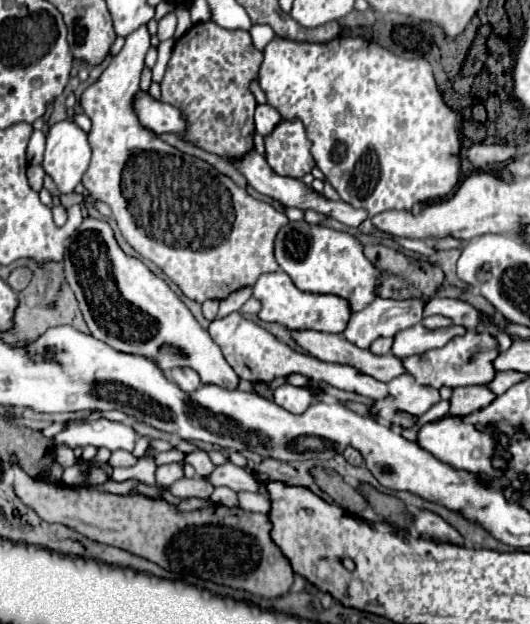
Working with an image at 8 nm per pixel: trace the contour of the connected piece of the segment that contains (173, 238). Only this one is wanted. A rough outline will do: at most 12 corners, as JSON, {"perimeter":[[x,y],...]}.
{"perimeter":[[147,25],[81,93],[81,183],[189,299],[279,269],[287,217],[139,123]]}

